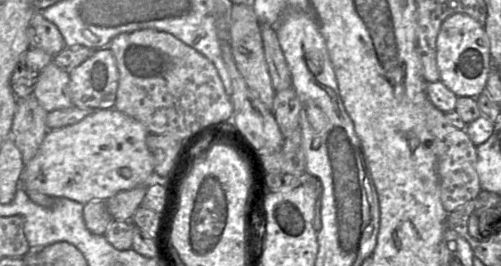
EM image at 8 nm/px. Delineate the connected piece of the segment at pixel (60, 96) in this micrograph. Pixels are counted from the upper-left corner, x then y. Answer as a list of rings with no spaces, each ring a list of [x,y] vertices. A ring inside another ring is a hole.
[[[51,61],[42,69],[33,95],[47,112],[70,108],[69,80],[69,74]]]

